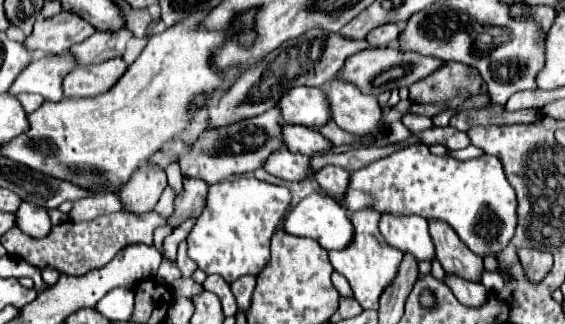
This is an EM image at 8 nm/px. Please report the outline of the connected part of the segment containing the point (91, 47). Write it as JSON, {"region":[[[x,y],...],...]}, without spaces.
{"region":[[[129,29],[97,31],[85,43],[79,43],[71,51],[75,53],[79,65],[101,63],[101,61],[109,61],[109,59],[121,57],[125,53],[125,45],[127,45],[127,41],[131,37],[133,37],[133,33]]]}

